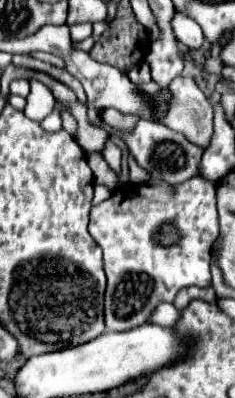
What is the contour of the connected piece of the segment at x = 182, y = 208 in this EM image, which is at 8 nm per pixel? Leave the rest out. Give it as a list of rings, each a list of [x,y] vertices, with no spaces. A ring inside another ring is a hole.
[[[193,177],[175,187],[151,187],[151,185],[121,185],[111,193],[107,201],[91,207],[89,233],[95,243],[103,249],[103,263],[107,273],[107,293],[105,293],[105,325],[109,331],[127,331],[143,325],[155,307],[163,301],[173,303],[175,295],[183,287],[209,287],[211,285],[211,245],[219,235],[219,221],[215,209],[215,183],[201,181]],[[163,221],[173,221],[179,233],[189,233],[175,247],[159,247],[153,243],[153,233]]]

